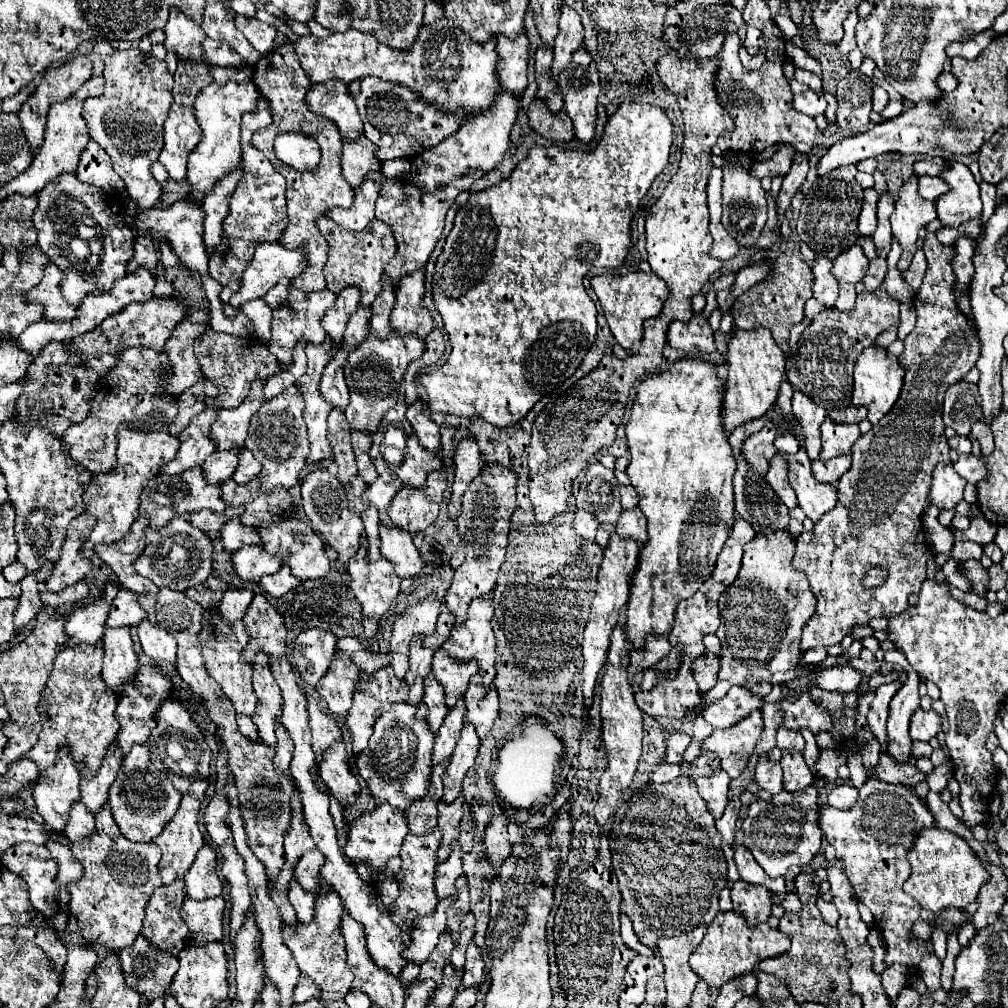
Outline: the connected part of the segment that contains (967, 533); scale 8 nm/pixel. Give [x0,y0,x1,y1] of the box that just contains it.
[952,517,996,545]

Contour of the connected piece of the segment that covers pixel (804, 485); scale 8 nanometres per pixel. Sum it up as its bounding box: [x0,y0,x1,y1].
[778,449,836,523]

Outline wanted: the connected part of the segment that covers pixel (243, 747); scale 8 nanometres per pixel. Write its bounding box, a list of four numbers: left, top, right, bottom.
[156,589,294,877]

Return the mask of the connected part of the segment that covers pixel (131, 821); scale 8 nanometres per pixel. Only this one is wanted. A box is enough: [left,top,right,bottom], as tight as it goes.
[108,743,182,843]

